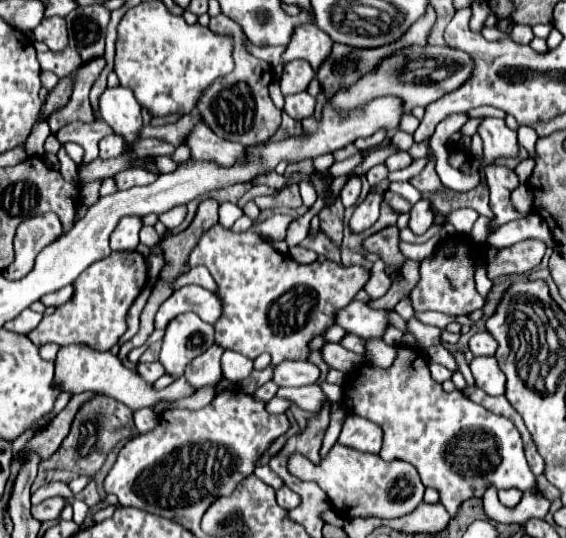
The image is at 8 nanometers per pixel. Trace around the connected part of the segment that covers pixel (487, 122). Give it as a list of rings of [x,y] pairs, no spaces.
[[[484,118],[478,128],[478,134],[484,140],[484,158],[482,168],[496,162],[498,158],[516,158],[518,156],[518,140],[516,130],[510,130],[500,118]]]

